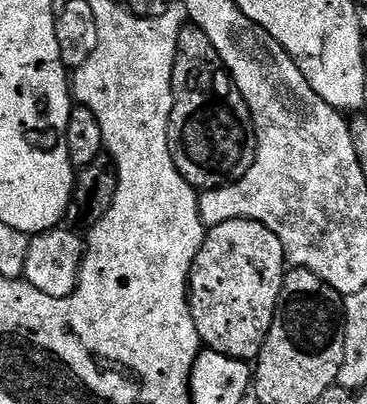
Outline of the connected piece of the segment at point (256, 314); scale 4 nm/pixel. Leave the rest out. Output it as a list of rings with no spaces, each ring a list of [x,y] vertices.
[[[197,253],[190,268],[187,301],[202,342],[209,350],[234,357],[234,349],[242,349],[242,345],[246,345],[246,349],[254,349],[254,341],[263,345],[281,300],[282,285],[270,285],[270,293],[266,293],[266,285],[262,285],[262,281],[266,281],[266,277],[262,277],[262,265],[258,265],[258,257],[254,257],[254,253]]]

